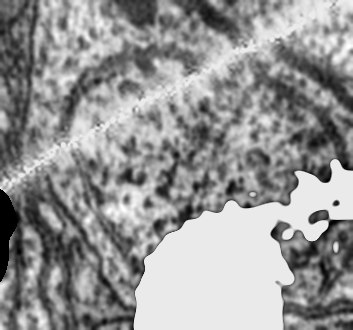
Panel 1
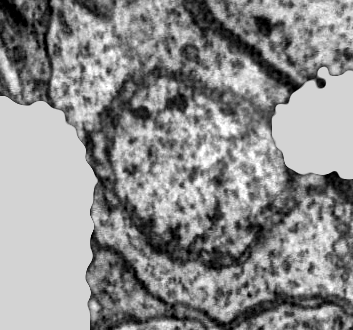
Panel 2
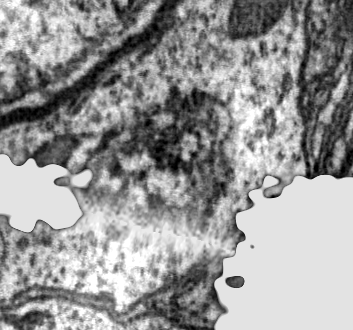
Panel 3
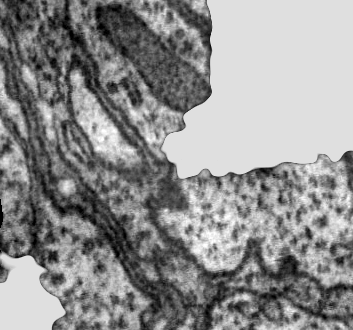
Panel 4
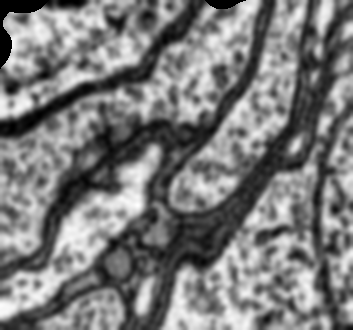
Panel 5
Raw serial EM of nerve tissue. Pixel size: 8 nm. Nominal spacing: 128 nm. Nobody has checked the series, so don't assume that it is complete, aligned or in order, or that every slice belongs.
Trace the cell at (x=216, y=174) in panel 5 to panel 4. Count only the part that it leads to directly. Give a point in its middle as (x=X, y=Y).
(x=106, y=138)

